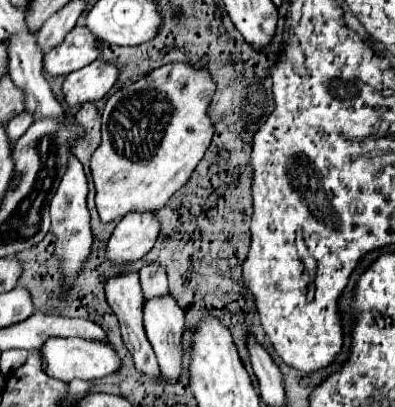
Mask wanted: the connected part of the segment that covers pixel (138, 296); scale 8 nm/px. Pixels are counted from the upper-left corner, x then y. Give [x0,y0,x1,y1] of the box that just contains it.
[104,271,160,377]

